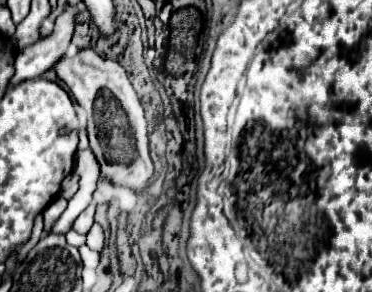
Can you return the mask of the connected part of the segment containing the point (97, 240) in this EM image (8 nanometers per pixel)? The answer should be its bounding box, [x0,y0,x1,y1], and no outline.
[86,223,105,252]

